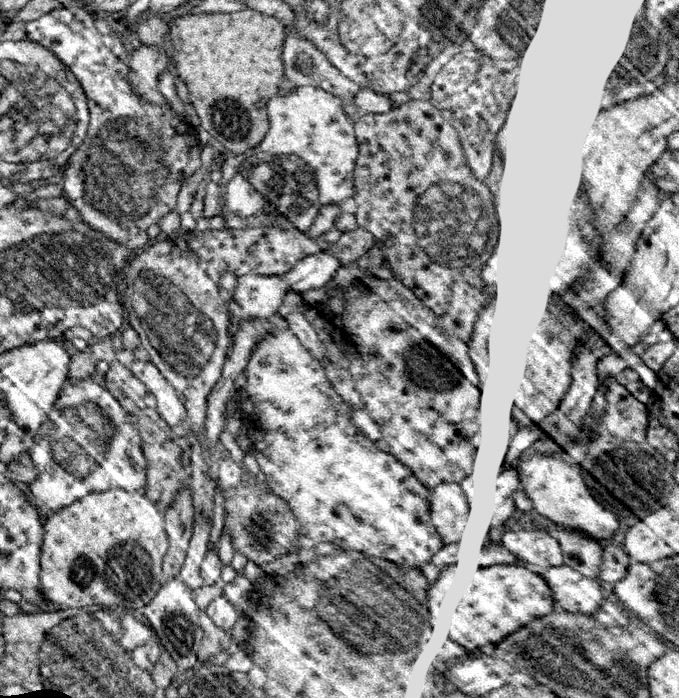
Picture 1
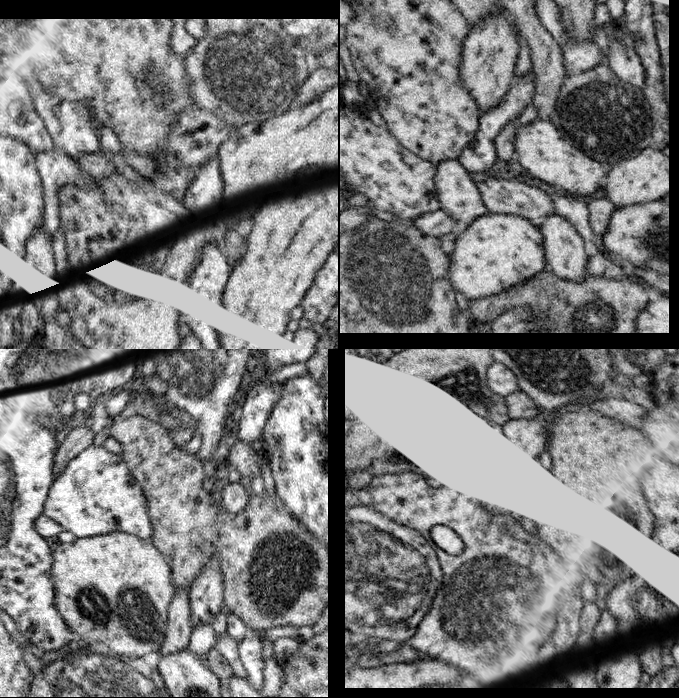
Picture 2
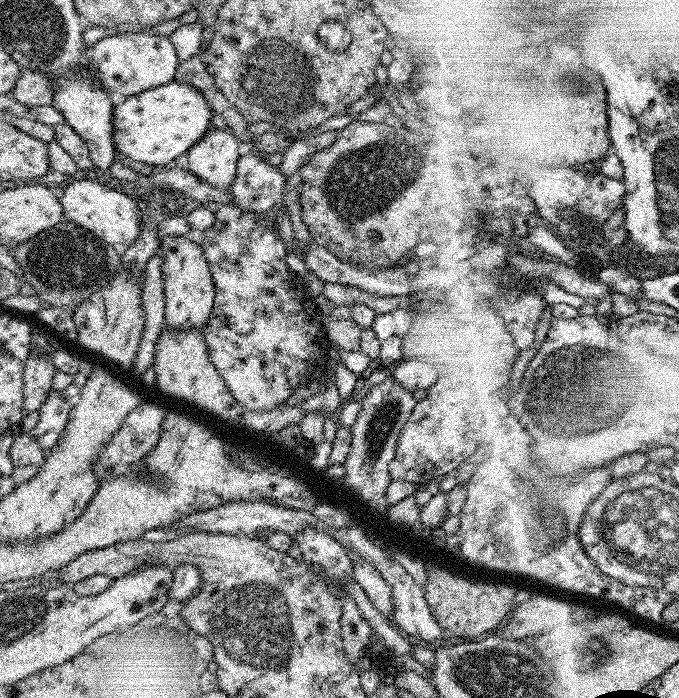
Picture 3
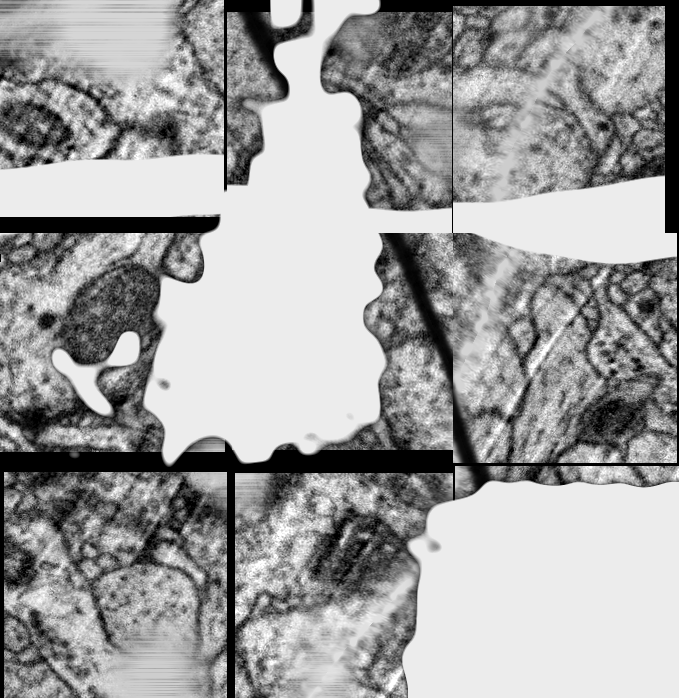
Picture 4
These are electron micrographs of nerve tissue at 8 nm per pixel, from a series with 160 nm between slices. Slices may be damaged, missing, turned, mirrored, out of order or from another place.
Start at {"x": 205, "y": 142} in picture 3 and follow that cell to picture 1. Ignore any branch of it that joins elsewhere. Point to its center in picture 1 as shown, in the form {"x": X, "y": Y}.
{"x": 448, "y": 510}

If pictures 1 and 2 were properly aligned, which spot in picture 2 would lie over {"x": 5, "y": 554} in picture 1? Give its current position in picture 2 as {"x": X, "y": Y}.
{"x": 11, "y": 589}

